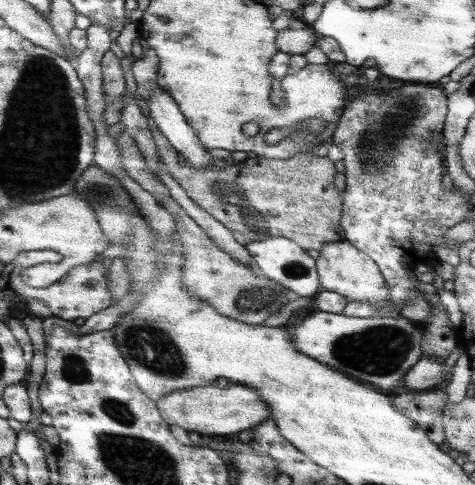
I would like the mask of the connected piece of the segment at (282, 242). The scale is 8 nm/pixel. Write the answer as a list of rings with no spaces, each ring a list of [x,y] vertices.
[[[266,238],[260,242],[248,242],[245,247],[262,276],[287,288],[293,297],[312,297],[318,292],[320,283],[315,260],[308,255],[306,249],[298,246],[296,242],[292,242],[288,238]]]

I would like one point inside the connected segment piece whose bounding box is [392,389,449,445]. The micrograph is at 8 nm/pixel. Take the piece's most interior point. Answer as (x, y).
(425, 408)

